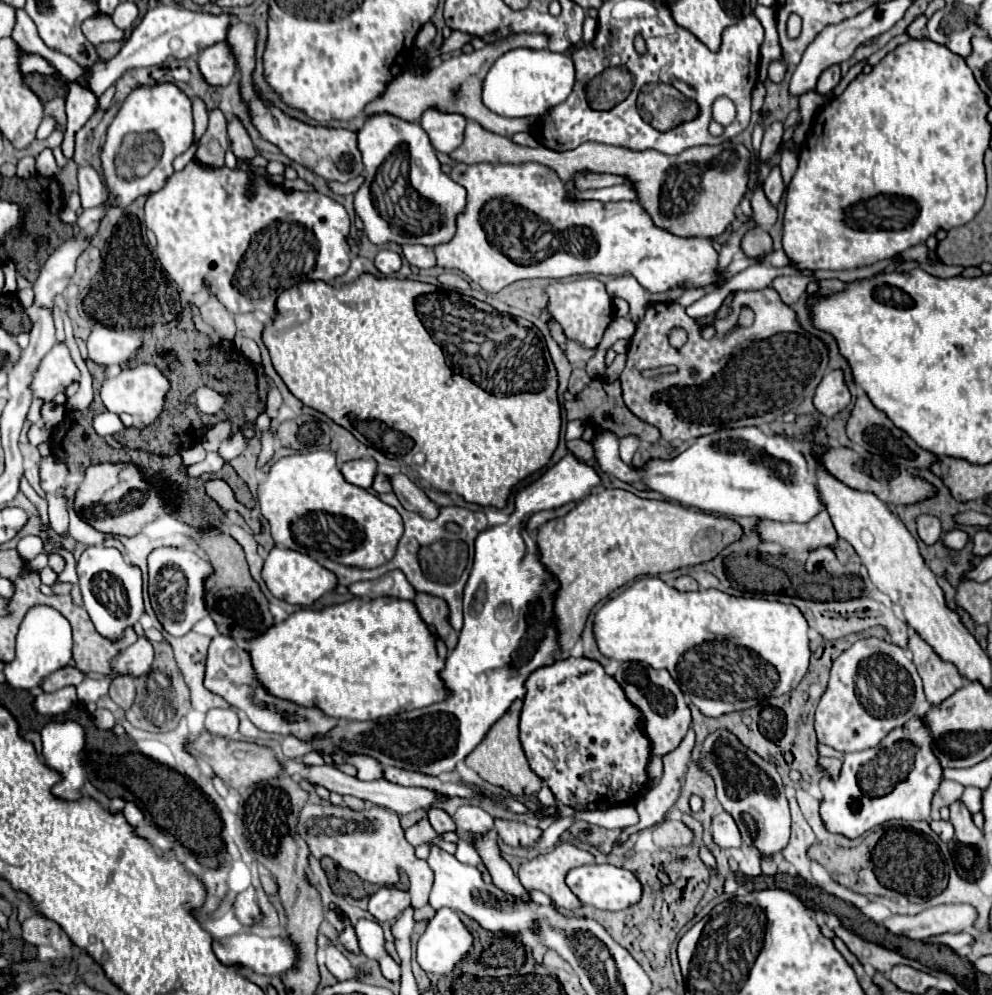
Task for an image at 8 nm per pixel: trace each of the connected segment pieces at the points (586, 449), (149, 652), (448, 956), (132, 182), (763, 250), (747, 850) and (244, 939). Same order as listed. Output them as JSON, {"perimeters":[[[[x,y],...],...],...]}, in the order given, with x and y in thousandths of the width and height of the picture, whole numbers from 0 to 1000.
{"perimeters":[[[[578,441],[578,443],[572,445],[572,449],[574,449],[574,453],[576,453],[582,461],[600,467],[600,463],[598,463],[598,447],[596,447],[594,443],[590,443],[590,441]]],[[[140,640],[136,648],[132,648],[126,656],[114,662],[114,676],[130,676],[130,678],[148,678],[156,664],[156,652],[148,640]]],[[[447,912],[430,928],[430,934],[420,948],[420,966],[430,978],[449,980],[449,978],[455,978],[463,966],[469,966],[473,962],[475,952],[477,952],[475,936],[467,930],[467,926],[463,924],[463,920],[457,914]]],[[[164,83],[164,85],[140,87],[140,89],[132,91],[132,95],[122,106],[116,122],[112,124],[112,128],[108,132],[108,142],[102,152],[102,164],[104,164],[108,186],[114,194],[114,202],[122,208],[128,208],[140,196],[150,196],[150,194],[160,192],[166,186],[168,178],[174,176],[174,168],[172,168],[174,160],[178,156],[182,156],[186,150],[191,150],[193,142],[195,142],[193,102],[182,89],[178,89],[172,83]]],[[[761,228],[757,232],[751,234],[749,242],[747,242],[747,250],[753,258],[769,258],[773,254],[779,252],[779,246],[777,246],[777,238],[773,232],[769,232],[767,228]]],[[[749,849],[749,863],[745,865],[745,875],[751,881],[765,881],[767,879],[767,861],[761,851]]],[[[249,938],[249,940],[235,940],[229,944],[217,944],[215,956],[223,968],[227,970],[243,968],[247,974],[255,974],[257,978],[263,978],[263,980],[283,980],[287,978],[287,974],[293,974],[299,968],[299,950],[295,950],[295,946],[287,942],[287,938],[281,938],[281,940]]]]}

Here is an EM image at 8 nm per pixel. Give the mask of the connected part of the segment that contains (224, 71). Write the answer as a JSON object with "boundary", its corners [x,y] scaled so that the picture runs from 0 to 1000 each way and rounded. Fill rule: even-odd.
{"boundary":[[[219,43],[211,49],[205,49],[199,55],[199,67],[205,81],[213,87],[229,87],[239,71],[229,43]]]}

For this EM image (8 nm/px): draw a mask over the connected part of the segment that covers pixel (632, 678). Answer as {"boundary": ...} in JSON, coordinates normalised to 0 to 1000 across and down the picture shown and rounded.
{"boundary":[[[644,666],[644,678],[626,678],[624,684],[632,703],[642,709],[650,721],[648,731],[652,741],[656,743],[658,759],[668,761],[678,755],[697,731],[697,715],[689,703],[689,694],[682,690],[676,678],[672,674],[660,674],[658,670]]]}

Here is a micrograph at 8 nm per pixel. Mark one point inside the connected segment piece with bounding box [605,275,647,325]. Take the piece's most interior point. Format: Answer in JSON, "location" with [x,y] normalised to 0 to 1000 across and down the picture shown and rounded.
{"location":[631,288]}

